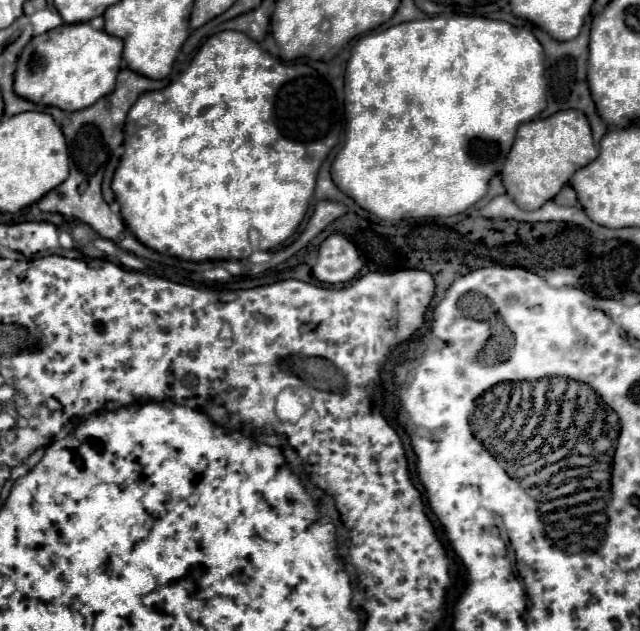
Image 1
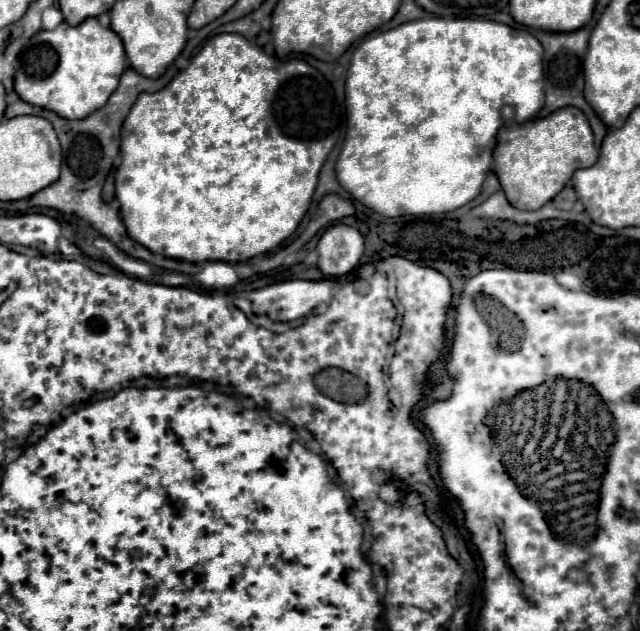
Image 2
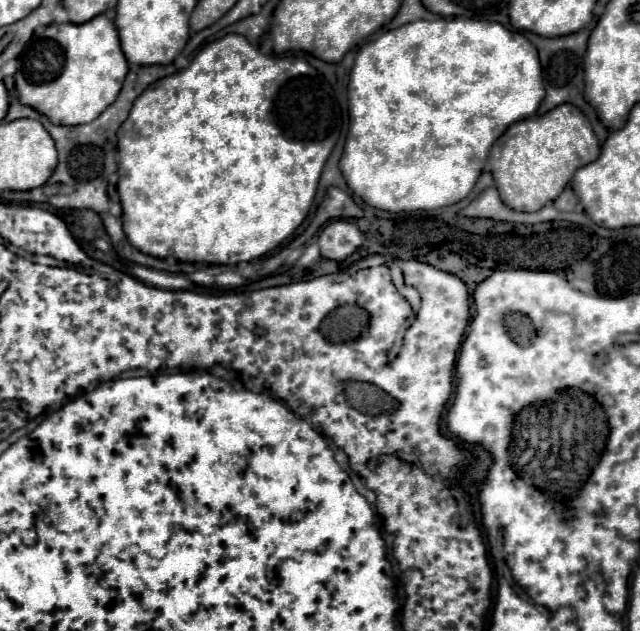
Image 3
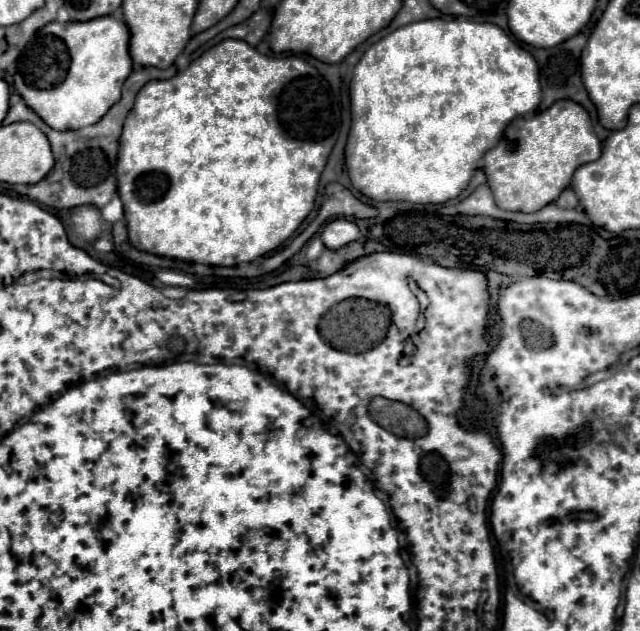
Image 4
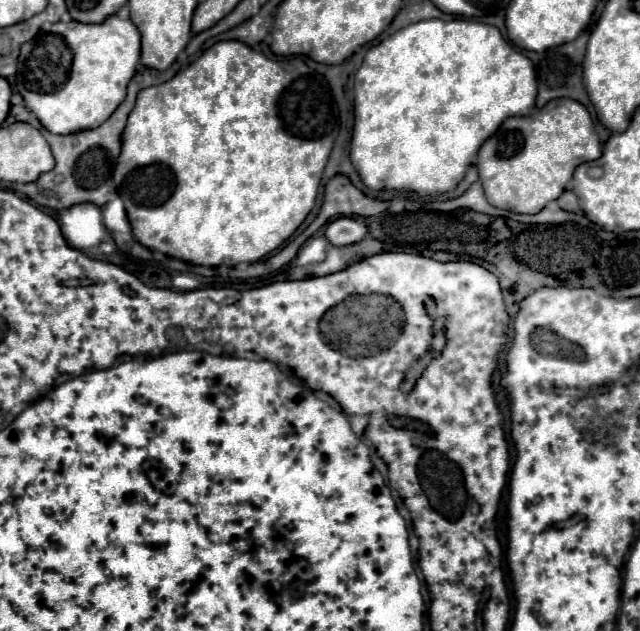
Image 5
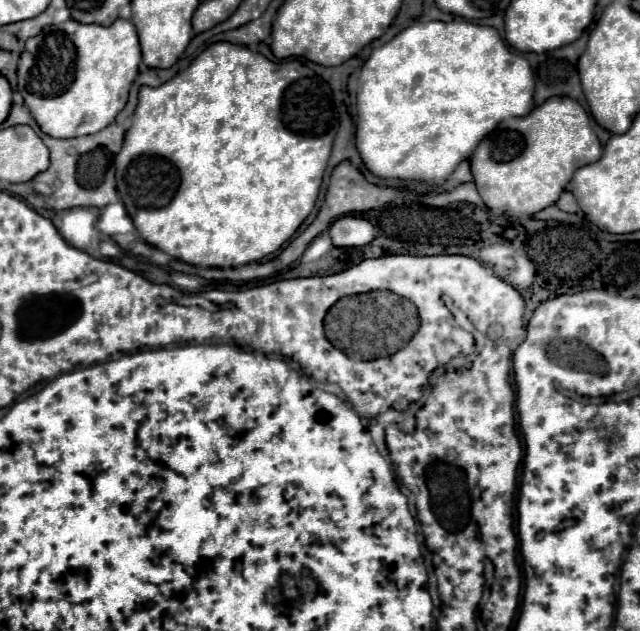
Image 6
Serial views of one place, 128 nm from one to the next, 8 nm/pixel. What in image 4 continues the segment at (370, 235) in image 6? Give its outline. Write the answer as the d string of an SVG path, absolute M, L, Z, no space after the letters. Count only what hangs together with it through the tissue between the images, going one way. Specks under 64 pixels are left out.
M336 218L336 220L332 220L324 226L320 238L322 238L326 248L338 250L338 248L358 240L360 238L360 228L346 218Z

